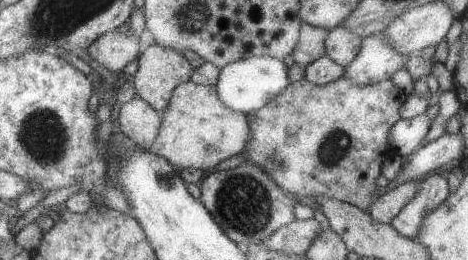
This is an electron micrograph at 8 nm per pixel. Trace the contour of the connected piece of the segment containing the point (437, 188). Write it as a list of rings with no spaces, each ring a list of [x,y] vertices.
[[[430,173],[422,180],[422,191],[391,222],[391,226],[399,234],[413,240],[417,240],[422,235],[427,216],[435,212],[435,208],[445,204],[447,198],[451,196],[451,188],[445,176]]]

